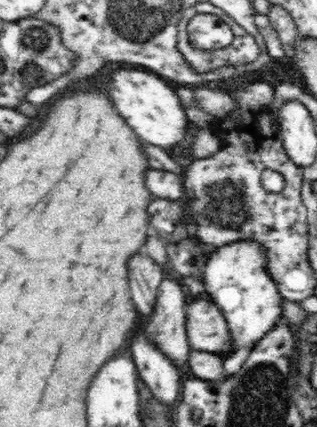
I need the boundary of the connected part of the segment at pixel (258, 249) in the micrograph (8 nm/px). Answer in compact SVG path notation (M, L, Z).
M241 238L232 243L223 244L213 250L202 268L202 282L211 302L220 307L228 322L228 334L231 334L232 356L236 352L253 348L282 317L281 293L276 282L271 280L267 270L268 256L263 247L254 239Z

